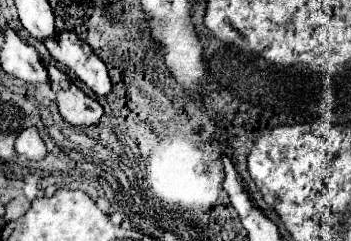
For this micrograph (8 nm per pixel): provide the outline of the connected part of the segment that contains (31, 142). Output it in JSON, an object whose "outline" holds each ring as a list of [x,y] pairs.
{"outline":[[[28,127],[18,135],[16,151],[18,151],[20,159],[26,159],[26,161],[42,161],[48,153],[36,127]]]}

